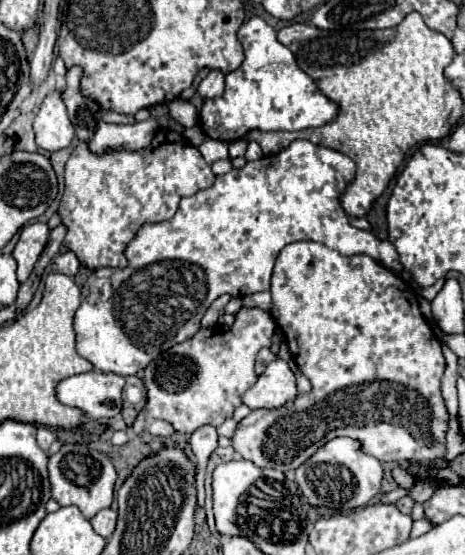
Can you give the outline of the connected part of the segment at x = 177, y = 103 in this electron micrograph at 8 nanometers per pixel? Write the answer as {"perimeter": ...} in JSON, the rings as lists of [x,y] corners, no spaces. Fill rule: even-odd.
{"perimeter":[[[174,100],[170,104],[170,116],[180,122],[184,128],[192,128],[198,124],[198,112],[196,108],[190,104],[190,102],[184,102],[184,100]]]}

